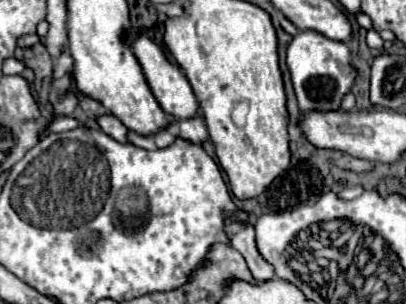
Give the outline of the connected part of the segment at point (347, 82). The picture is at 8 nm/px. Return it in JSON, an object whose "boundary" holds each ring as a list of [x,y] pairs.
{"boundary":[[[305,30],[291,40],[287,48],[287,66],[291,70],[291,80],[303,114],[313,110],[321,112],[341,110],[341,100],[347,92],[351,92],[353,82],[357,78],[357,70],[351,64],[351,52],[347,44],[329,40],[311,30]]]}

